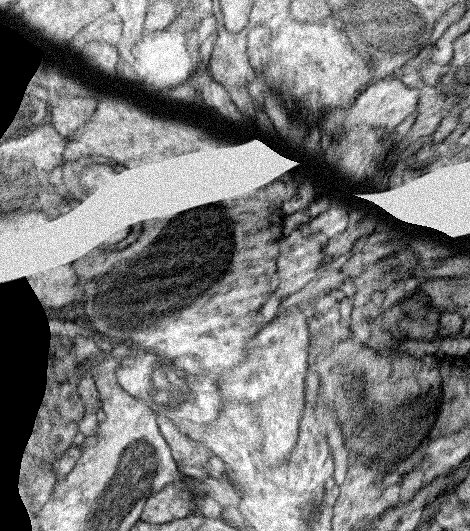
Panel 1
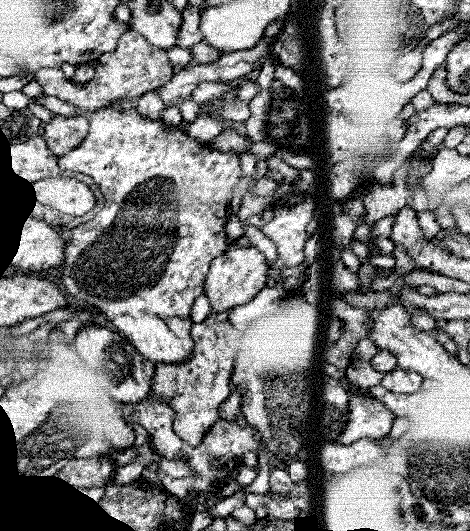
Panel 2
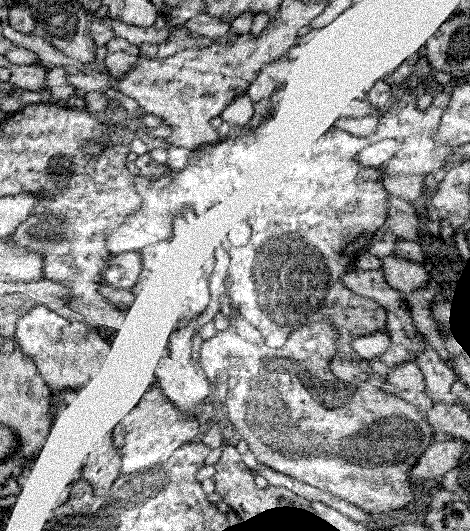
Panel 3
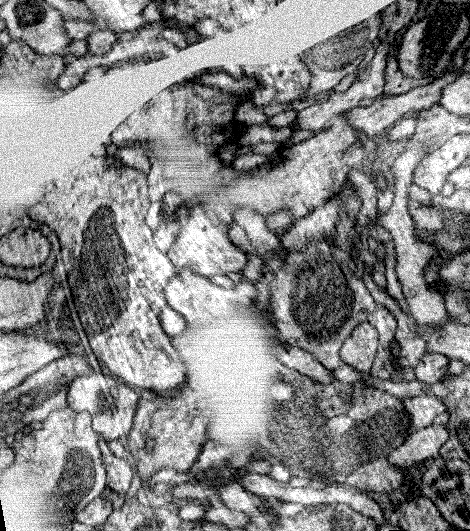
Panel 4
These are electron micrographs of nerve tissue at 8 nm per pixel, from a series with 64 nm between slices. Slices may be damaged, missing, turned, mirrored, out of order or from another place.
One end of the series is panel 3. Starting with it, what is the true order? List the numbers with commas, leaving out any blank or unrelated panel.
3, 4, 2, 1

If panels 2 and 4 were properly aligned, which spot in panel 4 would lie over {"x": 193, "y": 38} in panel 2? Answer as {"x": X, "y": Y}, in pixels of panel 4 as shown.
{"x": 71, "y": 30}

